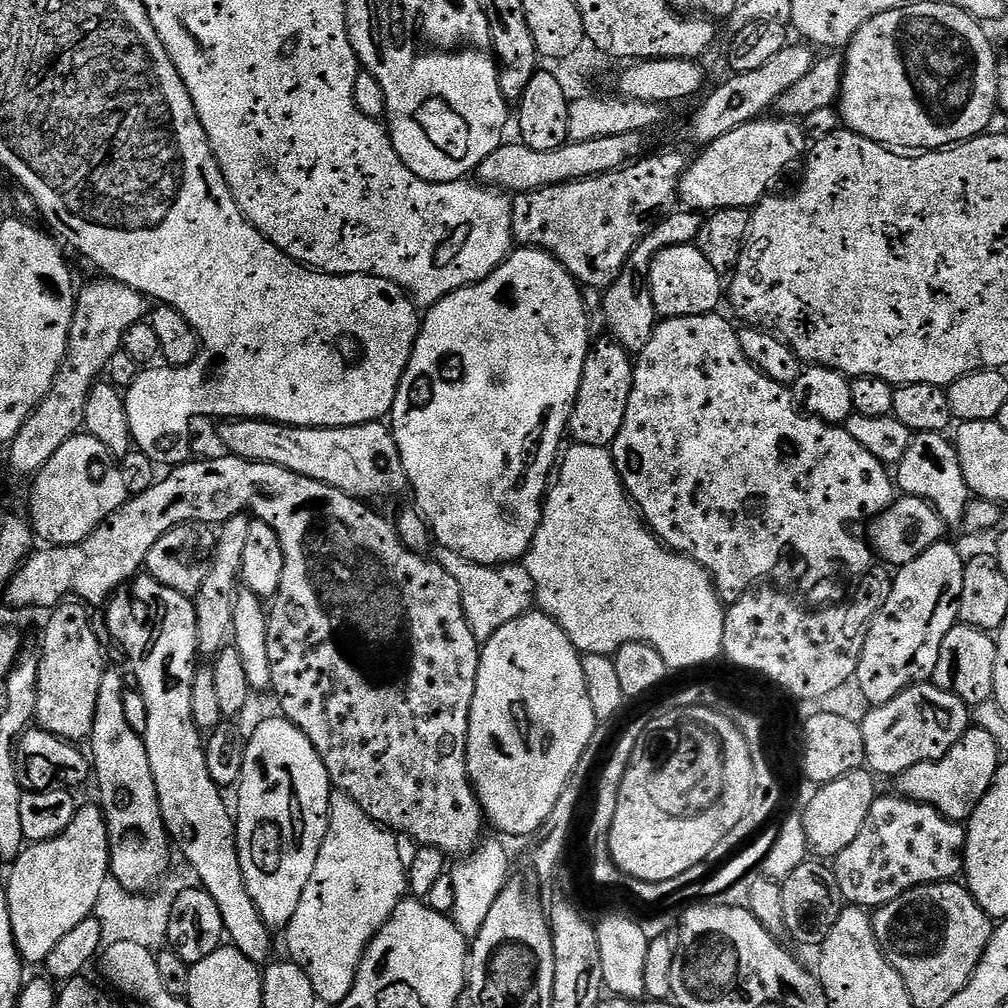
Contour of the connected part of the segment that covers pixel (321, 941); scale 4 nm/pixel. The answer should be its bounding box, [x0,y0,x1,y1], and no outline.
[286,790,409,1006]

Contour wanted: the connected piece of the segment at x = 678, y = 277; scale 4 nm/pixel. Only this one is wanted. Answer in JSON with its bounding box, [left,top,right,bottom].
[648,243,722,317]

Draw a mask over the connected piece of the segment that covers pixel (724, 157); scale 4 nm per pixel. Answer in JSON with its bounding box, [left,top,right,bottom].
[678,119,806,214]

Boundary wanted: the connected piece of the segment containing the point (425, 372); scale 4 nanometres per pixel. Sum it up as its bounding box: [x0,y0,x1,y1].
[390,246,588,564]

